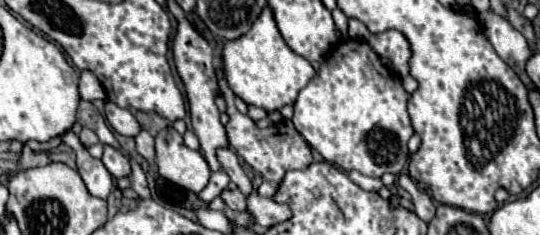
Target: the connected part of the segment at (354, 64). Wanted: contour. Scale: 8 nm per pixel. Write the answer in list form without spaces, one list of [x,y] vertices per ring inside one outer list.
[[[342,40],[334,54],[320,64],[318,74],[308,82],[308,86],[300,90],[292,122],[314,150],[318,150],[328,162],[338,164],[342,170],[358,170],[372,178],[380,178],[384,172],[398,176],[408,162],[406,142],[414,134],[406,110],[408,100],[410,94],[404,90],[400,78],[382,64],[380,56],[368,46],[368,42]]]

